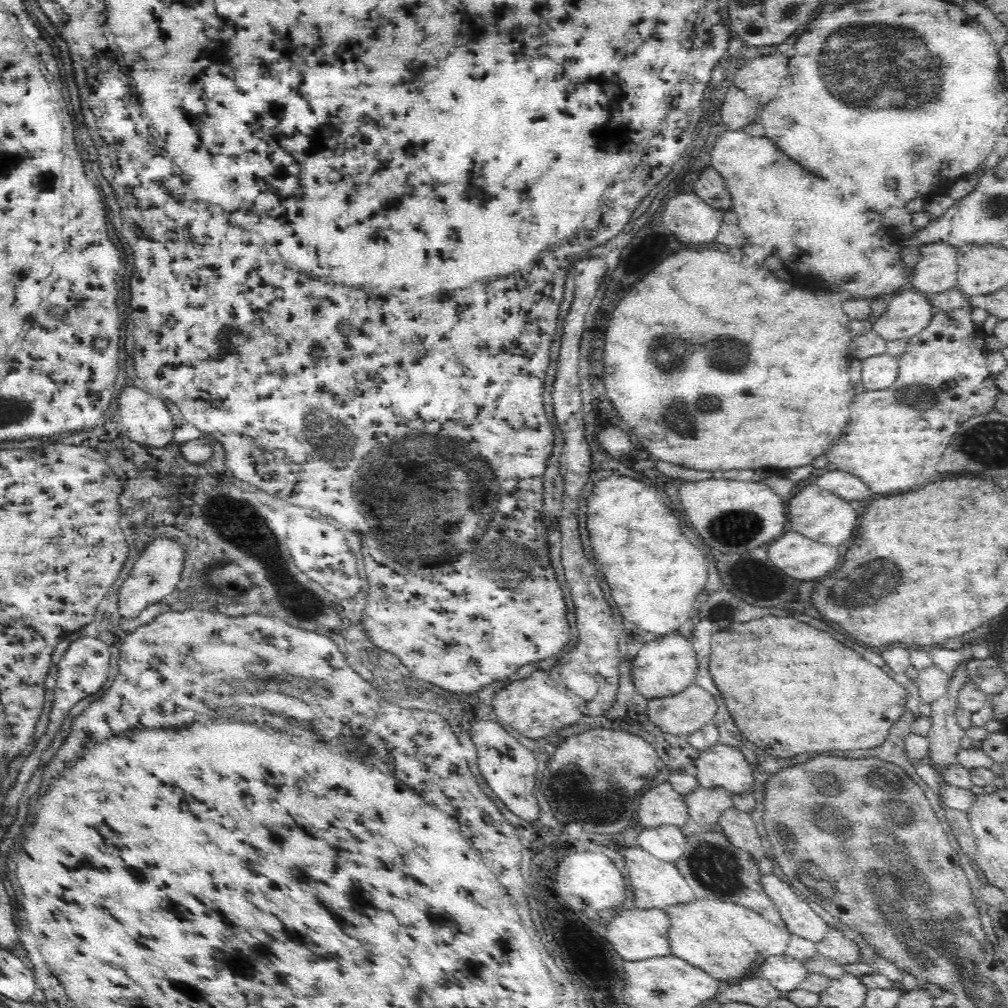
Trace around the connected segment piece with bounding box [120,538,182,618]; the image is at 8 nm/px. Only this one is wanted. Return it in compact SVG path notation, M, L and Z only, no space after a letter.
M160 538L160 540L150 542L150 546L142 552L140 560L134 564L132 576L124 582L122 592L120 592L120 606L126 618L134 618L134 614L138 614L142 606L148 606L150 602L158 602L160 598L170 594L170 590L174 590L174 584L181 577L181 574L178 574L178 570L182 570L180 554L182 550L178 550L178 546L174 546L170 540Z

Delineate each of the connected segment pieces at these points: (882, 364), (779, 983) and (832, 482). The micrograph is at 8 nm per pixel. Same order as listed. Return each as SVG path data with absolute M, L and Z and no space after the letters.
M889 354L869 356L860 362L861 382L868 394L883 388L891 387L898 376L899 357Z
M782 954L767 956L764 964L760 966L760 972L774 988L785 994L800 989L808 971L798 960Z
M832 470L832 472L826 472L818 478L818 486L824 490L829 490L838 494L840 498L847 500L864 500L870 490L868 486L858 478L858 476L852 476L848 472L842 472L842 470Z

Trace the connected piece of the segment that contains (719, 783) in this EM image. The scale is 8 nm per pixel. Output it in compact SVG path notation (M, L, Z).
M714 744L710 748L702 749L694 764L698 768L698 775L695 780L698 786L706 789L722 788L732 794L744 794L753 792L753 774L745 759L745 756L733 746Z

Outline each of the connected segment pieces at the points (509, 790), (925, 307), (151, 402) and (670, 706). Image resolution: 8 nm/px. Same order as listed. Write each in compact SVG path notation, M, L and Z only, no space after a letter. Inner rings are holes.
M476 722L472 730L472 740L478 748L478 762L486 782L494 788L494 792L512 812L526 820L534 820L538 814L538 804L534 798L534 754L524 748L516 738L512 738L498 722Z
M919 291L896 292L873 329L886 340L912 338L929 322L933 312L927 295Z
M126 388L118 396L122 432L146 446L162 448L174 438L174 419L169 403L138 388Z
M692 684L678 694L650 700L648 718L668 734L689 736L710 723L716 709L712 694Z

